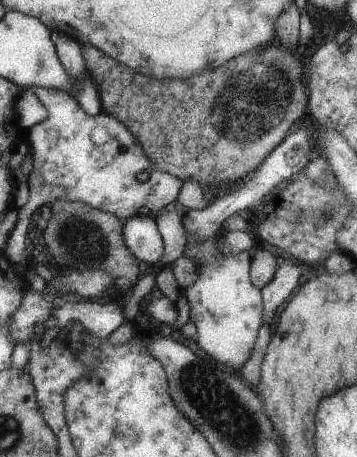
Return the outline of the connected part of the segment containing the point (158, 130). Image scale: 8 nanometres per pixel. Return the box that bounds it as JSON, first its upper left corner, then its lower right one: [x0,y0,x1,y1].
[80,42,308,188]

